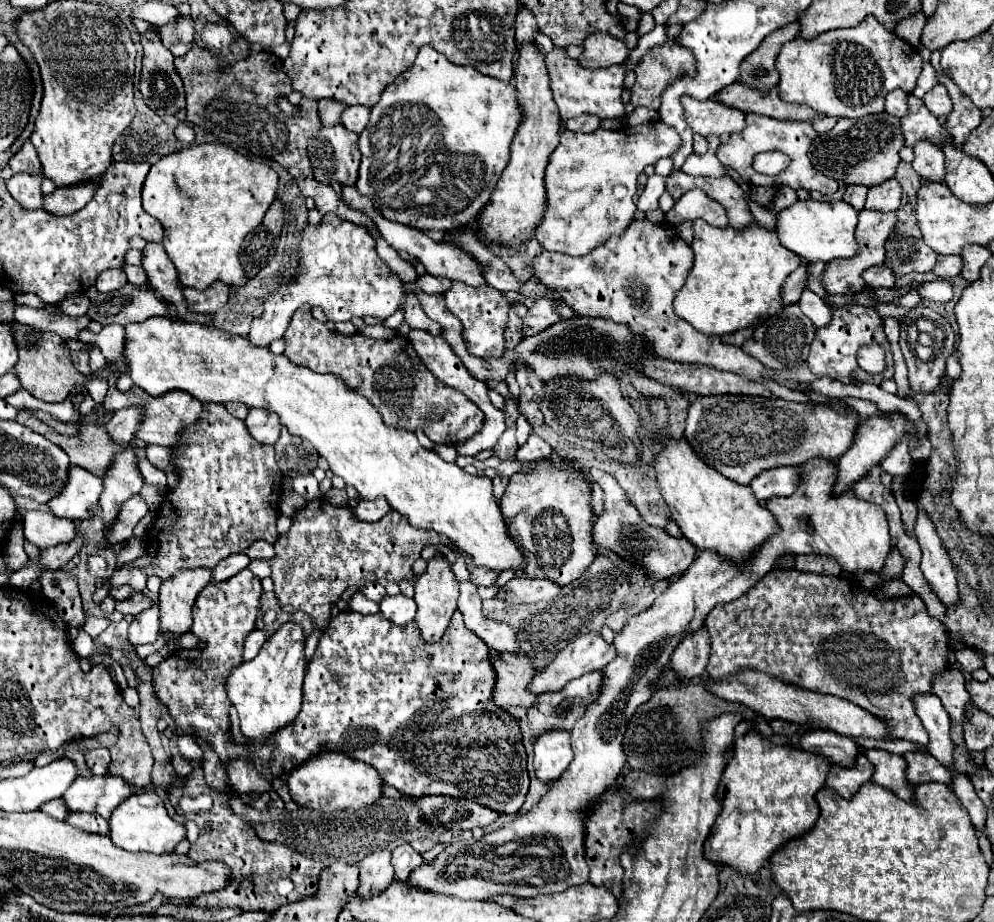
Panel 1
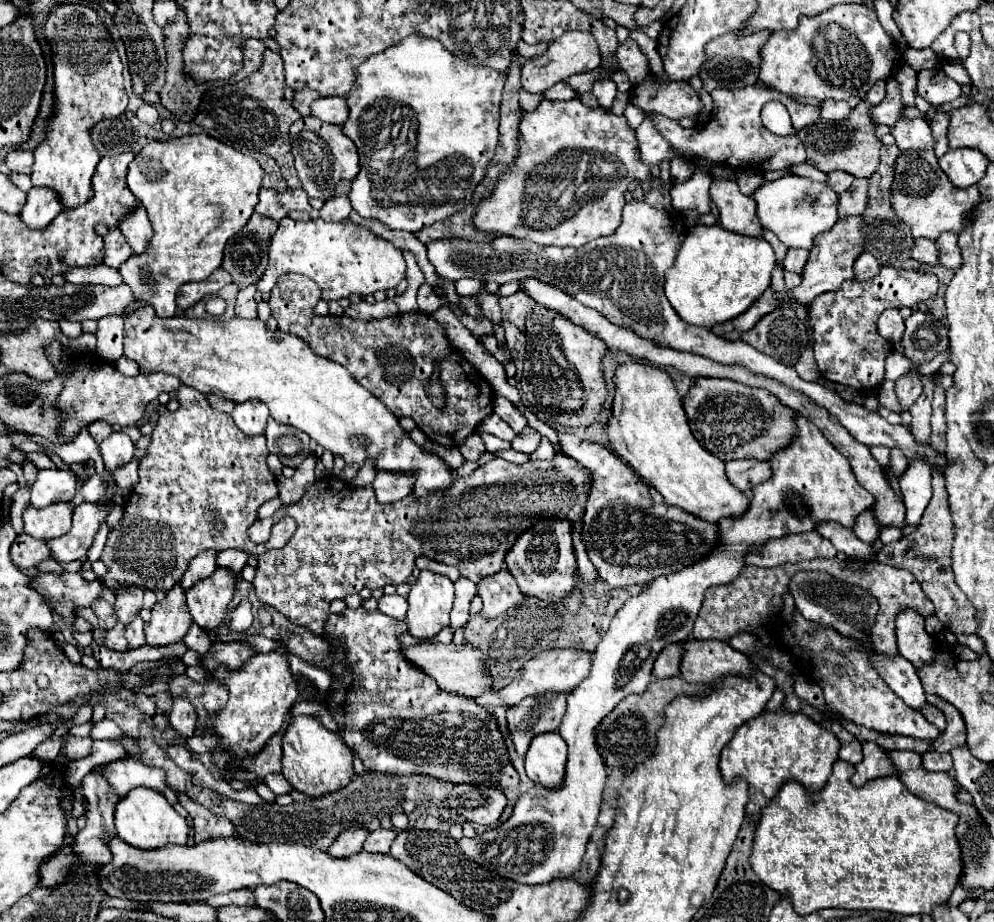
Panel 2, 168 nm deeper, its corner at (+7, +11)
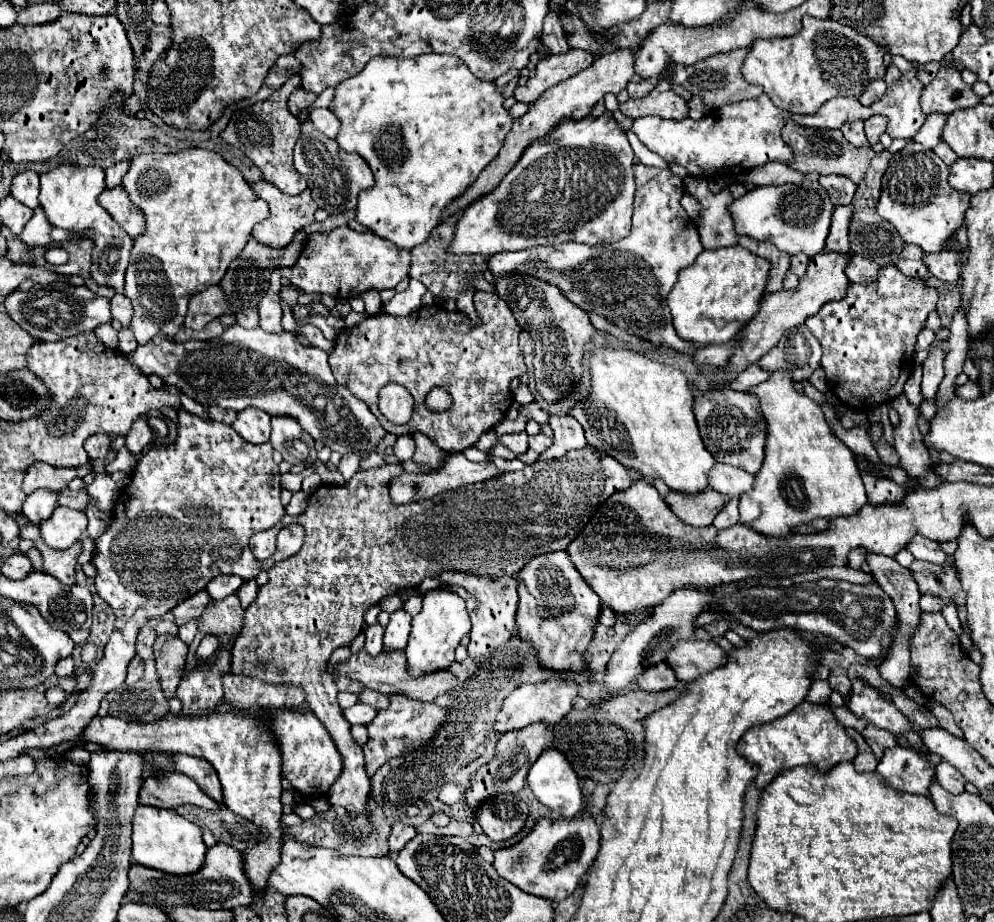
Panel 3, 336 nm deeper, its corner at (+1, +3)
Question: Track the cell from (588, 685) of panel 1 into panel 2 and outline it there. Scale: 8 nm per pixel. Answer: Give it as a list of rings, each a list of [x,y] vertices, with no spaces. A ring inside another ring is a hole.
[[[547,692],[543,696],[527,696],[515,708],[507,710],[509,732],[521,756],[525,756],[531,740],[537,734],[553,732],[559,728],[567,696],[569,696],[567,692],[563,694]]]

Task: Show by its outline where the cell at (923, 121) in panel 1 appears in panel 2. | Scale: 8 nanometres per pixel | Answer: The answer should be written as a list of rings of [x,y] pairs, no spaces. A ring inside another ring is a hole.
[[[895,76],[889,78],[887,82],[887,96],[881,104],[873,106],[871,114],[873,118],[879,122],[879,124],[887,124],[887,126],[893,126],[895,120],[899,120],[901,112],[903,112],[905,104],[901,100],[901,88],[899,88],[899,82]]]

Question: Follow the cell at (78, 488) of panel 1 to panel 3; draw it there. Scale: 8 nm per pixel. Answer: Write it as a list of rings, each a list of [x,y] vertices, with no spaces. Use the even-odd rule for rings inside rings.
[[[37,490],[37,492],[29,494],[27,500],[23,502],[23,514],[27,516],[27,520],[39,524],[41,520],[51,516],[55,506],[57,506],[57,494],[55,492]]]

